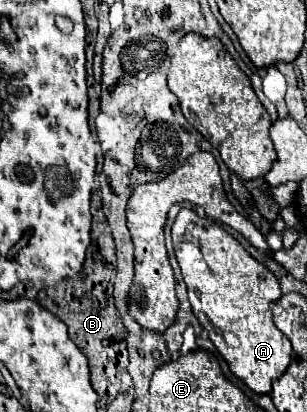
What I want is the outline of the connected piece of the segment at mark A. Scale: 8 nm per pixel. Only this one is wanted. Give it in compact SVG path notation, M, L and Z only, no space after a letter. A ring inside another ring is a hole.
M191 209L177 213L171 237L193 315L209 333L211 343L229 363L233 375L255 393L271 393L271 383L291 363L291 343L275 327L271 315L271 305L281 297L279 281L223 227L209 223Z

